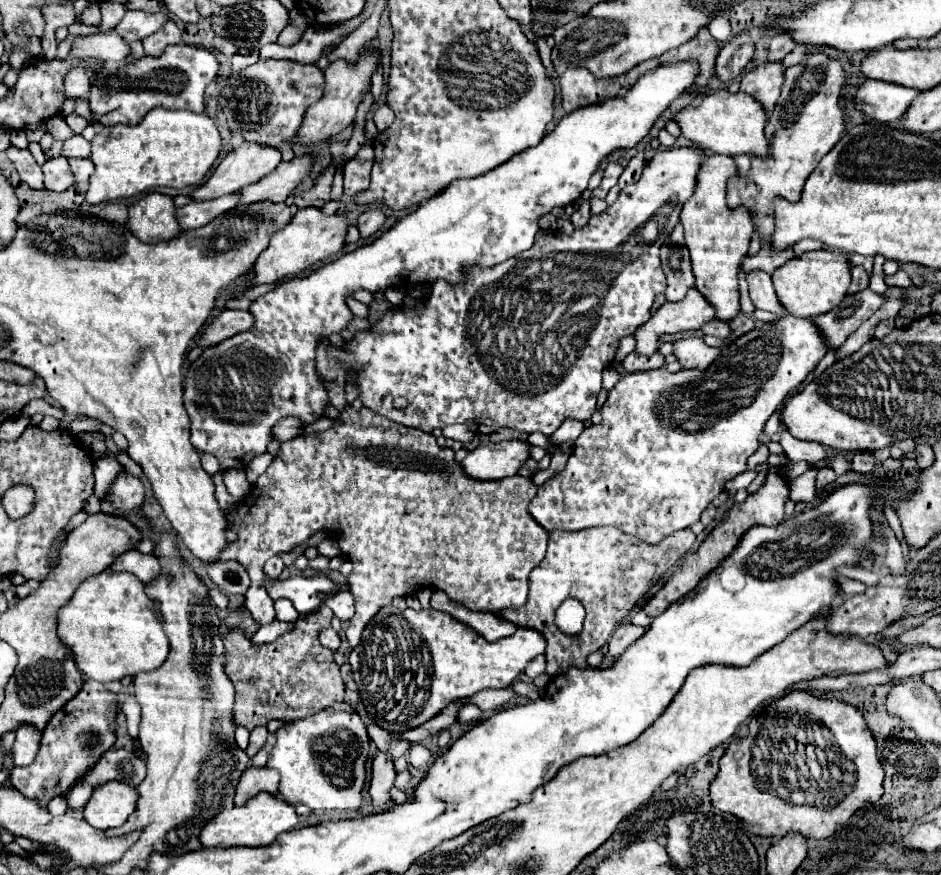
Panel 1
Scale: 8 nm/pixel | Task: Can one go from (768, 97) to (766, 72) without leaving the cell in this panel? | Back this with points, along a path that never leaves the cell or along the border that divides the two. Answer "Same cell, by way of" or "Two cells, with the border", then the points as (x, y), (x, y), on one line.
Same cell, by way of (765, 85)

